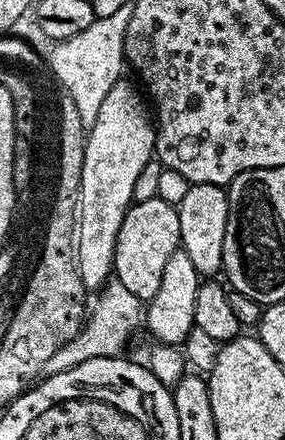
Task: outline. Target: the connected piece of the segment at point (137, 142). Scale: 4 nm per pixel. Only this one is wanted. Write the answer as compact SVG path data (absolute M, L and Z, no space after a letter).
M119 82L108 90L108 98L104 98L100 114L96 114L96 122L86 134L82 167L83 211L78 216L78 240L81 243L82 269L87 274L86 284L90 289L97 280L106 282L111 279L116 238L134 198L136 177L155 155L156 124L151 109L143 93L138 93L126 83Z

